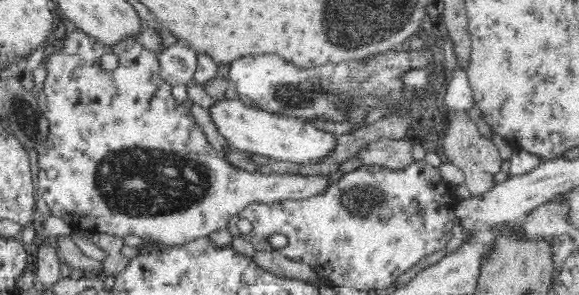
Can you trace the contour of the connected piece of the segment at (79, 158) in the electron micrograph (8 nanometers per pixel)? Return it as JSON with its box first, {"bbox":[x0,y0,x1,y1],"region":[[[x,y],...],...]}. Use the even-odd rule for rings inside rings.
{"bbox":[36,27,336,247],"region":[[[71,27],[61,39],[61,49],[45,57],[45,83],[43,89],[36,93],[36,99],[43,119],[47,119],[49,125],[49,139],[37,149],[37,173],[36,173],[36,193],[37,197],[43,197],[49,211],[64,220],[73,229],[81,231],[94,231],[117,235],[125,238],[128,235],[137,235],[143,239],[151,239],[168,247],[175,247],[189,243],[199,237],[208,236],[213,232],[227,228],[228,221],[251,202],[276,202],[279,200],[299,200],[309,199],[323,195],[330,188],[331,183],[336,180],[336,175],[294,175],[291,174],[269,174],[251,175],[251,172],[235,167],[223,158],[218,151],[207,141],[199,124],[195,122],[191,104],[177,101],[173,97],[173,86],[162,77],[161,64],[159,64],[159,53],[149,50],[143,44],[127,39],[115,47],[105,47],[97,40],[89,37],[85,32]],[[105,53],[117,55],[119,65],[112,71],[107,71],[101,67],[101,57]]]}

